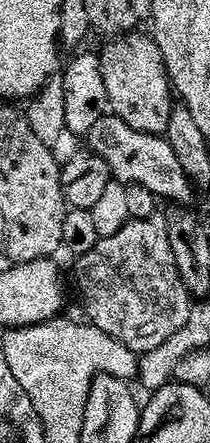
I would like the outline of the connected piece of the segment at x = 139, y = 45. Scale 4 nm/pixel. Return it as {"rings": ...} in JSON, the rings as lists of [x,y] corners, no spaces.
{"rings":[[[136,32],[106,44],[108,46],[101,50],[101,61],[114,117],[146,134],[166,135],[170,131],[171,114],[177,108],[177,102],[163,53],[154,37],[147,35],[146,38],[143,32]]]}

